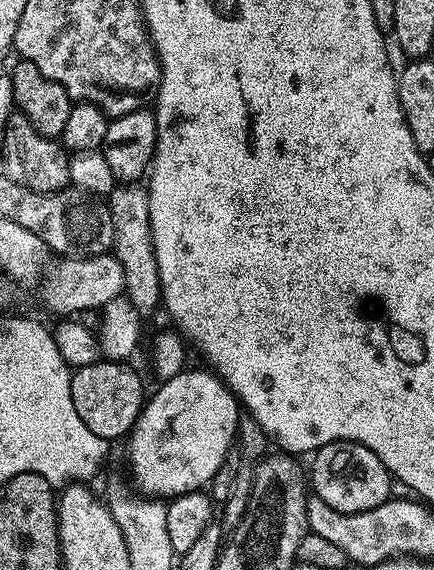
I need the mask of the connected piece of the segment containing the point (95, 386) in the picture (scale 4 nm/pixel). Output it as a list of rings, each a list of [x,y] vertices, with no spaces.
[[[100,361],[74,369],[71,377],[73,409],[77,409],[77,417],[85,421],[93,434],[108,441],[119,439],[122,435],[124,438],[130,432],[145,402],[139,375],[127,366],[126,362]]]

